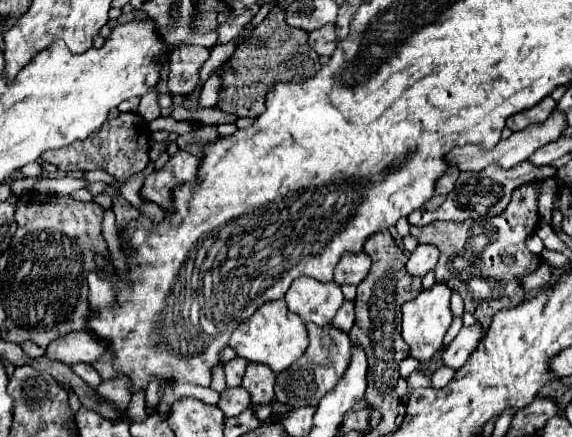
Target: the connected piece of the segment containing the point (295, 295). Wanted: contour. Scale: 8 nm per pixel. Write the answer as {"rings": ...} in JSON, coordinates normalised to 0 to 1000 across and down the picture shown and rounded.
{"rings":[[[545,634],[517,638],[500,670],[500,703],[510,716],[517,716],[535,739],[545,735],[563,748],[580,739],[598,693],[601,675],[584,643],[566,652]]]}

